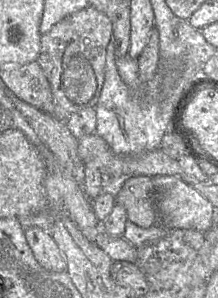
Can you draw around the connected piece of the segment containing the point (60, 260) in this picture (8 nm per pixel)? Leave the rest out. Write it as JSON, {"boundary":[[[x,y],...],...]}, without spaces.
{"boundary":[[[38,227],[25,230],[26,240],[38,263],[50,272],[64,272],[67,263],[57,243],[47,231]]]}

